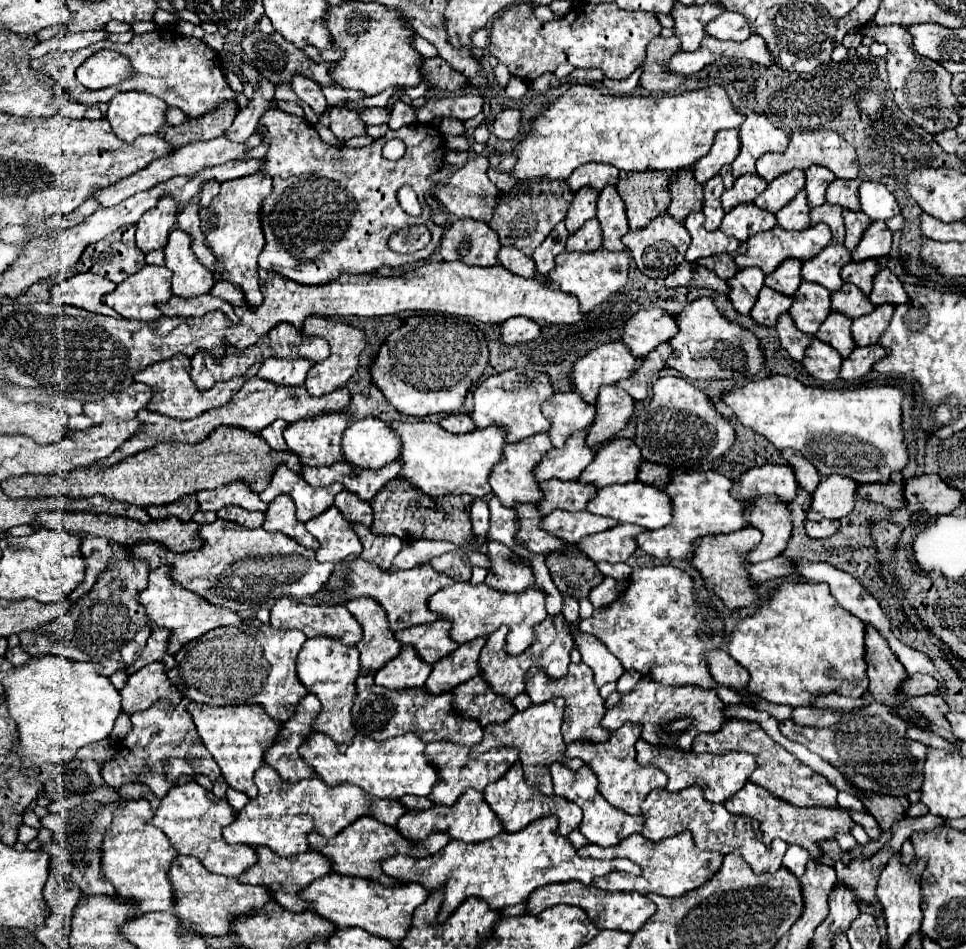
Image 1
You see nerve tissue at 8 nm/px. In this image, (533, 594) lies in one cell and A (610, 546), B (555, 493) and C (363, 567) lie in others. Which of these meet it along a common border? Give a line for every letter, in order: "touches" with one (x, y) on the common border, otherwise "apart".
A: apart
B: apart
C: touches (429, 607)

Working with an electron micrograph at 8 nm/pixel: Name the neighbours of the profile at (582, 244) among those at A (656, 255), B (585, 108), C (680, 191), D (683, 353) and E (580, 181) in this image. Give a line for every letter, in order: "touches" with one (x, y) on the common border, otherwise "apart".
A: apart
B: apart
C: apart
D: apart
E: apart

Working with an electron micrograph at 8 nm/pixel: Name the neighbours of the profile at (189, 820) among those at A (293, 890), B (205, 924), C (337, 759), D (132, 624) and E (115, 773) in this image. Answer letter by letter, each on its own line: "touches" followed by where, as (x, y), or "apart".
A: touches (252, 865)
B: touches (208, 869)
C: apart
D: apart
E: touches (167, 791)

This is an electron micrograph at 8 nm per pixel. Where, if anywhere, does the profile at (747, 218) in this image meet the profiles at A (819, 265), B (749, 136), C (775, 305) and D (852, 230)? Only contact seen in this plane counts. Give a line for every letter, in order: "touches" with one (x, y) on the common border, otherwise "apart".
A: apart
B: apart
C: apart
D: apart

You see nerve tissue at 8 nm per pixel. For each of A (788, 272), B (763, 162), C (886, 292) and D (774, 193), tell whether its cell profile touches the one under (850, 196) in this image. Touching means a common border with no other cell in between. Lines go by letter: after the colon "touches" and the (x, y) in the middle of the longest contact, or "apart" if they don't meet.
A: apart
B: touches (845, 178)
C: apart
D: apart

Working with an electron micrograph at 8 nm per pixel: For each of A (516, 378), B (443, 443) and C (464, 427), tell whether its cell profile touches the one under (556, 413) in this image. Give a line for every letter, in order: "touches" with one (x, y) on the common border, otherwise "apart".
A: touches (544, 415)
B: apart
C: apart

